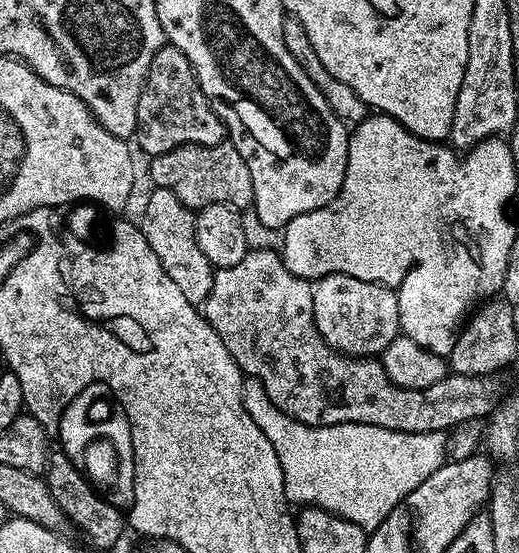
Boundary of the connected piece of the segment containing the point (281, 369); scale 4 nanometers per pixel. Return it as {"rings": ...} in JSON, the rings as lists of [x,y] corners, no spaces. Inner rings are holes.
{"rings":[[[251,249],[248,250],[245,257],[241,257],[241,261],[237,261],[237,265],[220,267],[216,270],[213,277],[213,289],[209,289],[209,297],[201,305],[203,315],[209,321],[209,325],[213,325],[213,329],[219,334],[221,341],[225,341],[225,349],[229,349],[229,353],[240,371],[243,372],[244,376],[259,379],[263,386],[263,392],[269,397],[269,401],[273,401],[273,405],[277,405],[277,409],[281,409],[289,417],[314,427],[341,425],[342,423],[364,423],[365,425],[377,425],[381,429],[393,429],[394,431],[404,431],[405,433],[429,433],[430,431],[447,433],[456,427],[458,423],[470,424],[471,419],[481,418],[480,420],[482,420],[484,417],[490,416],[500,402],[499,383],[495,375],[456,375],[448,373],[443,380],[438,381],[435,385],[430,385],[424,391],[415,388],[401,388],[389,379],[382,362],[378,358],[356,357],[354,355],[344,355],[342,351],[335,351],[323,340],[321,333],[315,327],[315,318],[313,317],[314,292],[315,288],[308,280],[289,273],[289,269],[283,263],[283,256],[278,250]]]}

